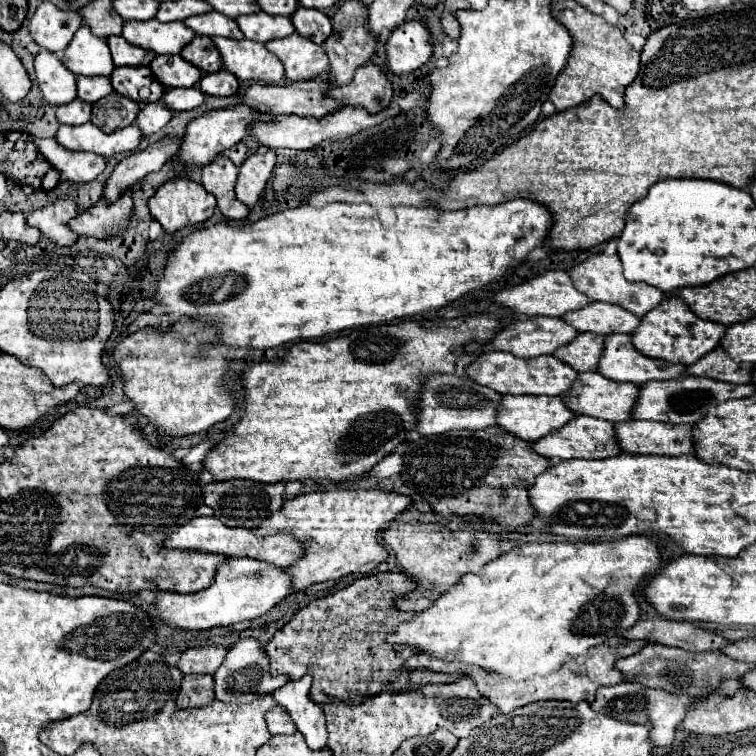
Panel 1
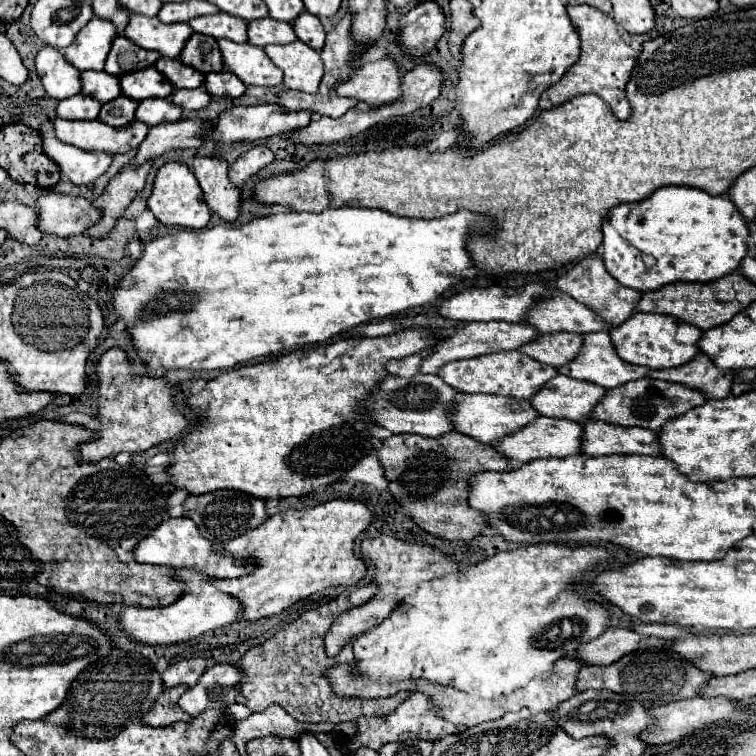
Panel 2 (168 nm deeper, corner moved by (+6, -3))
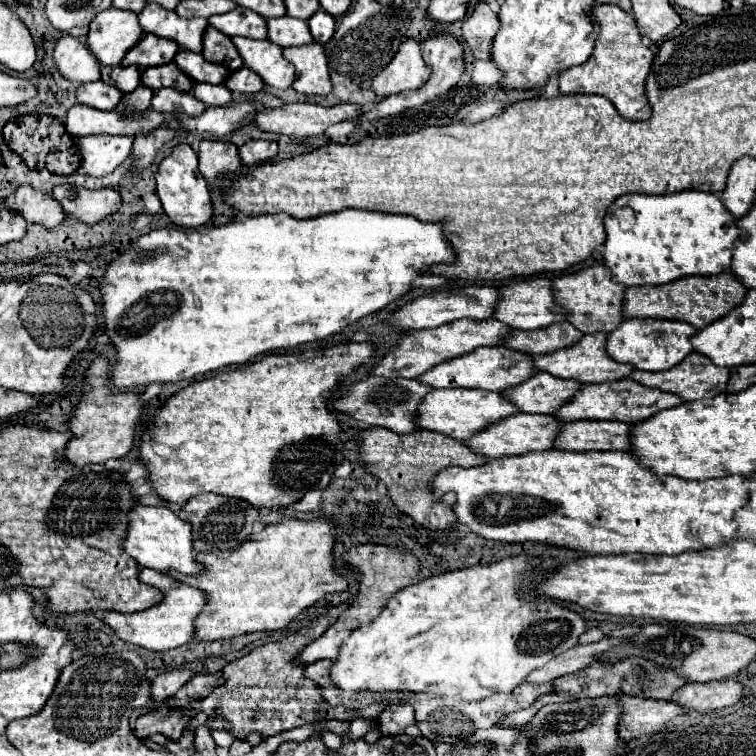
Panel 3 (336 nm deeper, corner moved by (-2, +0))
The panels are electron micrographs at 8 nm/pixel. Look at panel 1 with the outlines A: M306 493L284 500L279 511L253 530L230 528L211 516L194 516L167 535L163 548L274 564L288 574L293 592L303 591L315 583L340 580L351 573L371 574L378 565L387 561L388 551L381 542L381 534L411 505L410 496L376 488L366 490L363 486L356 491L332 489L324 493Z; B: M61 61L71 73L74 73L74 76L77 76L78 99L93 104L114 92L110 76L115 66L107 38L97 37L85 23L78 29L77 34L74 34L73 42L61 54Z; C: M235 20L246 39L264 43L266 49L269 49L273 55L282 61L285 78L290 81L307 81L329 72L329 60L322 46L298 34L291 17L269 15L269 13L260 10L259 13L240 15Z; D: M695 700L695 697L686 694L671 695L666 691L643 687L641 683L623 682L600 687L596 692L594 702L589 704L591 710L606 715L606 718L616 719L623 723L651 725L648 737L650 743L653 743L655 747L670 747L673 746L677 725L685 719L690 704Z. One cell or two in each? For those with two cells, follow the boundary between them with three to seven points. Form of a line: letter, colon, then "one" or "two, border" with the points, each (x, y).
A: two, border (254, 529), (258, 536), (286, 532), (299, 543), (301, 556), (283, 568)
B: two, border (77, 76), (93, 76), (109, 76)
C: two, border (295, 32), (269, 40), (265, 44)
D: one

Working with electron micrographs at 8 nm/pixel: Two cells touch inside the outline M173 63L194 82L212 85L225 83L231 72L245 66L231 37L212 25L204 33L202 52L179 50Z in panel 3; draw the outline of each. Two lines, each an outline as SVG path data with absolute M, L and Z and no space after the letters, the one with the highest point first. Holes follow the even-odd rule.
M207 25L201 53L206 61L225 65L231 69L231 72L238 71L245 66L231 37L221 33L212 25Z
M179 50L174 57L173 63L193 79L194 82L210 83L219 85L225 83L225 79L230 76L231 69L220 63L206 61L202 53Z

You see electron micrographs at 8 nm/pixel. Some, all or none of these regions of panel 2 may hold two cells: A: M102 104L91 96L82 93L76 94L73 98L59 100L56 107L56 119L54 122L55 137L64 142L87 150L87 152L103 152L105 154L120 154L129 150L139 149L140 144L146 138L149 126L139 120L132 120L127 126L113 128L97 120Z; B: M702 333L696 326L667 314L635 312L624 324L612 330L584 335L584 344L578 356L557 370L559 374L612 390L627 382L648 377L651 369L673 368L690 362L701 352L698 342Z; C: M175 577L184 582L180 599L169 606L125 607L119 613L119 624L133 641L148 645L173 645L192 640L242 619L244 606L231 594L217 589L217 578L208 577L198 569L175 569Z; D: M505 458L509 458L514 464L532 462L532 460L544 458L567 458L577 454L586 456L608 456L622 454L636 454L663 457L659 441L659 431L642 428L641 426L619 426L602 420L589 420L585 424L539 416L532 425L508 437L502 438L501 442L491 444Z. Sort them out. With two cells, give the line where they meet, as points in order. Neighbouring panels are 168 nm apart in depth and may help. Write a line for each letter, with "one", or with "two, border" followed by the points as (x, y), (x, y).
A: two, border (57, 117), (64, 119), (96, 119)
B: two, border (609, 331), (615, 351), (625, 361), (646, 365), (650, 369)
C: one
D: two, border (583, 424), (581, 441), (581, 451), (583, 453)

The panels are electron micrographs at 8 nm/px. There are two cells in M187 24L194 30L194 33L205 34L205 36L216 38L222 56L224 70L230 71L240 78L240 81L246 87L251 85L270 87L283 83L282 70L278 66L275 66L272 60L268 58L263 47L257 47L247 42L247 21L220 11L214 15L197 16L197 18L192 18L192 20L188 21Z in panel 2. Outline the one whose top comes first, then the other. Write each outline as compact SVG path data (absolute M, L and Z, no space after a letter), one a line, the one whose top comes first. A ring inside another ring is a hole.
M226 12L197 16L187 24L194 30L194 33L212 36L216 38L216 41L225 39L232 40L234 43L247 42L247 21L228 15Z
M217 40L225 71L240 78L245 86L278 86L283 83L283 73L264 52L263 47L249 42L234 43Z

